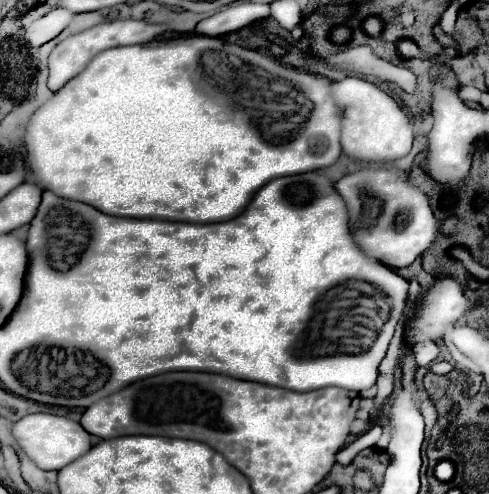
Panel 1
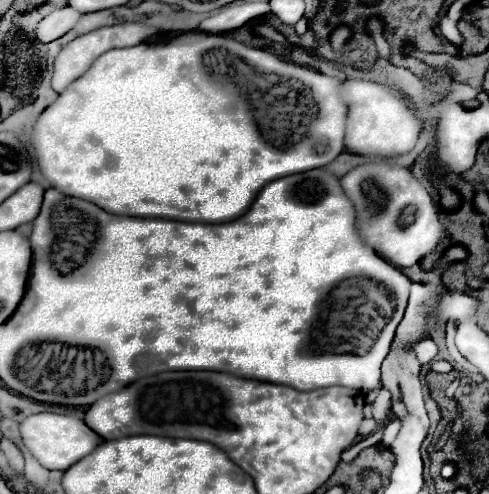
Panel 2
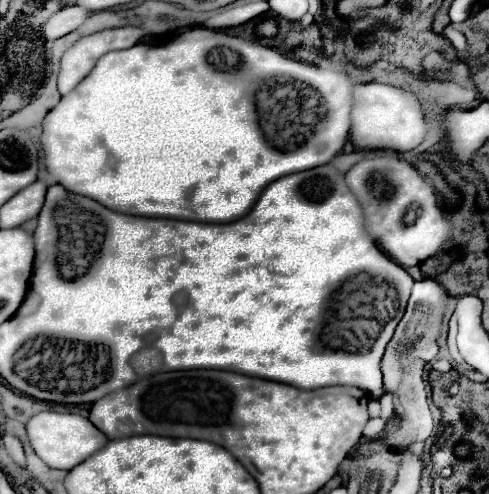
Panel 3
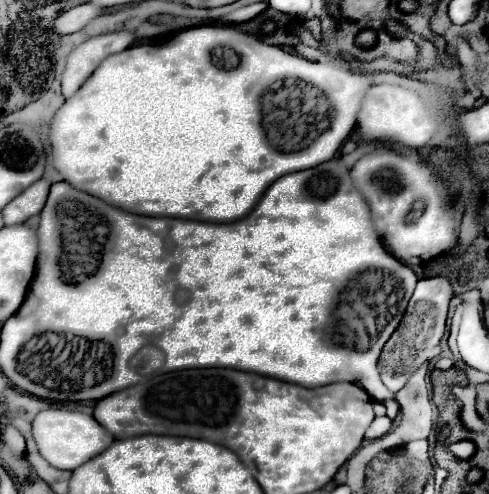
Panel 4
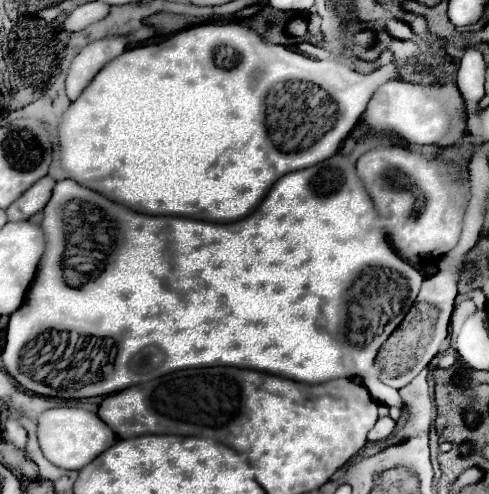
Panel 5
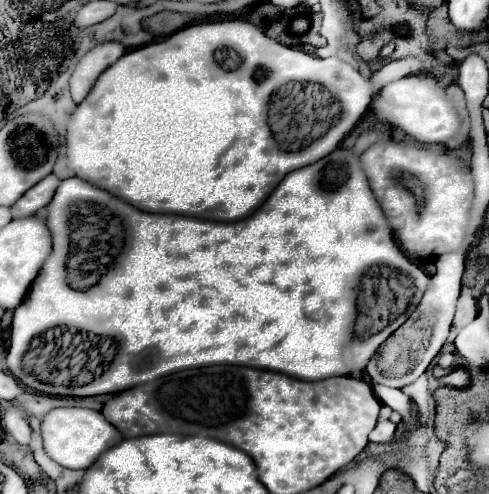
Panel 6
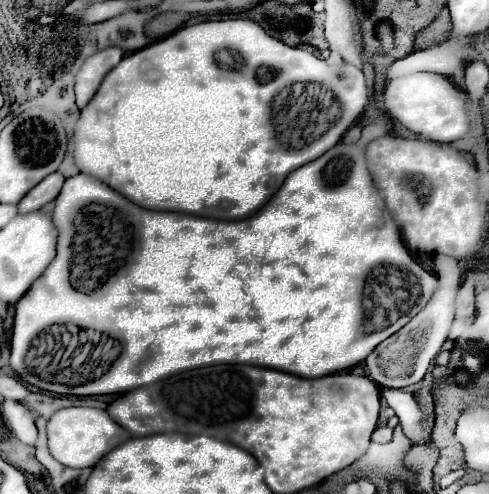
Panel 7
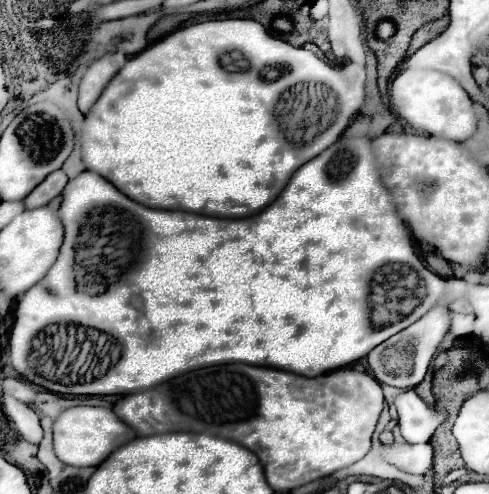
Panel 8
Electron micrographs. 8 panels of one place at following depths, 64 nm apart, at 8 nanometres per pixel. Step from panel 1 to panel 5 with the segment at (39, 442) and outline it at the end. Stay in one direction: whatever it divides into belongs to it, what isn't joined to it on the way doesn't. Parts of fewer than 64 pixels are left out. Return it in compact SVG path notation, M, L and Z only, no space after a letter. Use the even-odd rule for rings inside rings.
M52 408L42 412L38 416L36 434L44 456L58 468L66 468L66 470L82 468L118 440L116 434L94 412L82 408Z

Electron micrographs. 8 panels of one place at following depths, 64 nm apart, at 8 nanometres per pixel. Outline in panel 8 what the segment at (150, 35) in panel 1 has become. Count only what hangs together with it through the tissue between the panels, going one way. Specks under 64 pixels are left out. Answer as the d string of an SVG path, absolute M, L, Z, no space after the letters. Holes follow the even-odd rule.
M110 52L110 54L104 54L102 58L94 60L88 66L88 70L82 76L80 88L78 88L78 108L80 108L80 112L86 114L92 108L92 104L102 94L104 86L124 66L124 62L126 62L126 56L122 52Z

